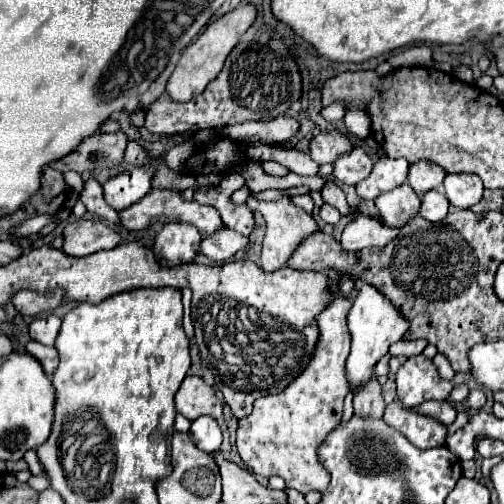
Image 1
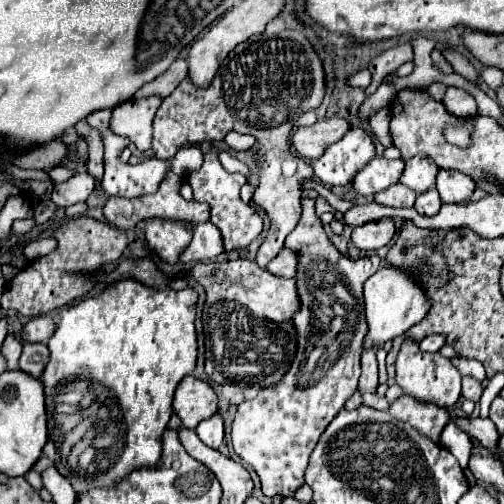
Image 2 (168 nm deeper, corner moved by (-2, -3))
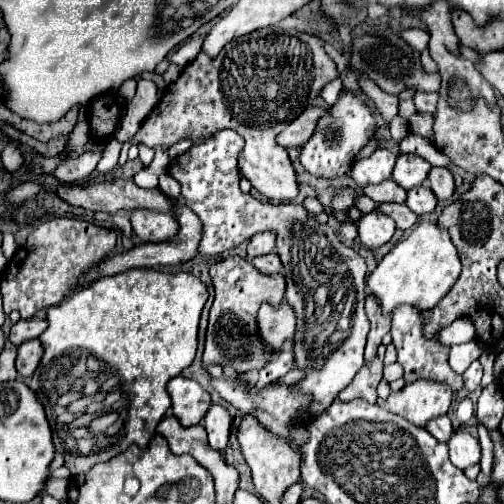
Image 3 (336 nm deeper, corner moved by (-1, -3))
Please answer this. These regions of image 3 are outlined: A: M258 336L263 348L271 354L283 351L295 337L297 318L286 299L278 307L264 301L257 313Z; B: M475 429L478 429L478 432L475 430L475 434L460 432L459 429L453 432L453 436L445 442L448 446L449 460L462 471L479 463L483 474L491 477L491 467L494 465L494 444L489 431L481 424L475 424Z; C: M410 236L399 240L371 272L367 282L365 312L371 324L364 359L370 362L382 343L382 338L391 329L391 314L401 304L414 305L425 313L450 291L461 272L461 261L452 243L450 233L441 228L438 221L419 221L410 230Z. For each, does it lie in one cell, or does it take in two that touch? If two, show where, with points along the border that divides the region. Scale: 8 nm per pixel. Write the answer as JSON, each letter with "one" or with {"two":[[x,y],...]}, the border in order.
{"A":"one","B":{"two":[[475,433],[480,448],[479,462]]},"C":{"two":[[367,293],[378,302],[378,306],[384,314],[390,315]]}}

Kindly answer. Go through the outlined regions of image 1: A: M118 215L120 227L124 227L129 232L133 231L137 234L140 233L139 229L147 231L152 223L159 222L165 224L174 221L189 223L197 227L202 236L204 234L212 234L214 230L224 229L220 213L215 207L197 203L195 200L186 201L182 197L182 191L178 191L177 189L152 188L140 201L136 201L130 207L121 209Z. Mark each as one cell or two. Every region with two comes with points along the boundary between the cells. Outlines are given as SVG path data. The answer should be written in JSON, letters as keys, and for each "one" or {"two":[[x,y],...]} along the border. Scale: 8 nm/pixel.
{"A":"one"}

